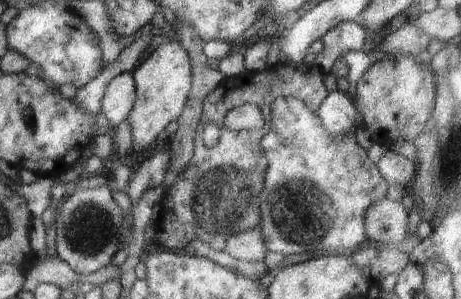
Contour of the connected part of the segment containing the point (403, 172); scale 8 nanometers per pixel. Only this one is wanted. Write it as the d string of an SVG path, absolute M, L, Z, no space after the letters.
M389 150L377 163L377 170L380 171L381 178L389 185L401 184L408 187L416 176L417 165L404 155Z

